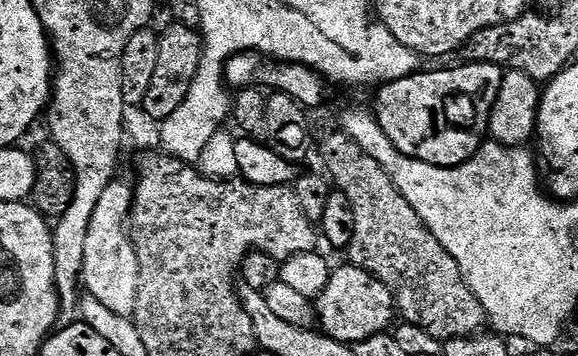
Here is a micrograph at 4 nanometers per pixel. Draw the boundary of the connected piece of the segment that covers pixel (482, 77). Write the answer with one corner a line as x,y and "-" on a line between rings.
461,62
458,65
458,68
441,68
438,72
418,70
412,76
390,80
376,89
375,115
379,126
383,126
383,134
387,134
387,138
391,138
391,142
403,154
424,164
454,168
467,162
481,149
489,131
489,115
499,94
503,70
494,64

